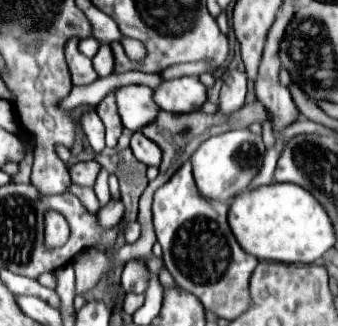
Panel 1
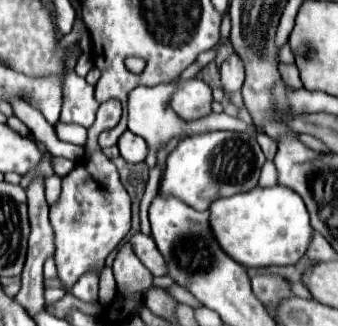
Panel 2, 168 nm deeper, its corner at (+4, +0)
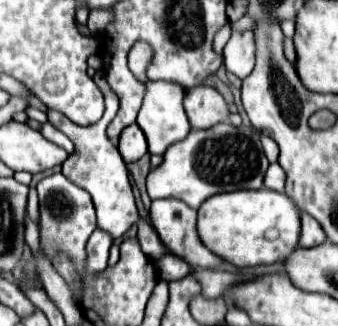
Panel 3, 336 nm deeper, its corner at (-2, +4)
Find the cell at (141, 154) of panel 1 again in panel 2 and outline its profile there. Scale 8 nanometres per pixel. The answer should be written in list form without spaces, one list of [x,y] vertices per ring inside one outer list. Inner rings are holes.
[[[126,131],[118,139],[118,149],[120,149],[120,155],[124,157],[124,161],[128,161],[128,163],[142,163],[148,153],[148,145],[132,131]]]

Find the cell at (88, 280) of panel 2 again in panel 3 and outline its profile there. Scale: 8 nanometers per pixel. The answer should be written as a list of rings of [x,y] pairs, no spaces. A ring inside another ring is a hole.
[[[96,229],[96,231],[90,235],[88,245],[86,245],[86,253],[88,253],[86,271],[88,271],[90,275],[96,275],[96,273],[100,273],[100,271],[106,269],[110,245],[112,245],[112,237],[110,237],[108,233],[104,233],[102,229]]]

